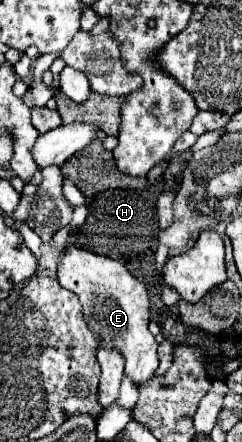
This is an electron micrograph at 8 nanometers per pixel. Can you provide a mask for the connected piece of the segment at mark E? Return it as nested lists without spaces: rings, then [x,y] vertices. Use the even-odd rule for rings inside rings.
[[[68,247],[62,251],[58,261],[58,281],[62,287],[78,295],[84,307],[88,327],[92,331],[98,331],[100,343],[106,347],[116,347],[124,355],[124,373],[130,375],[136,385],[154,379],[154,371],[158,367],[158,343],[154,335],[148,331],[150,301],[146,285],[134,279],[120,261],[78,247]]]

